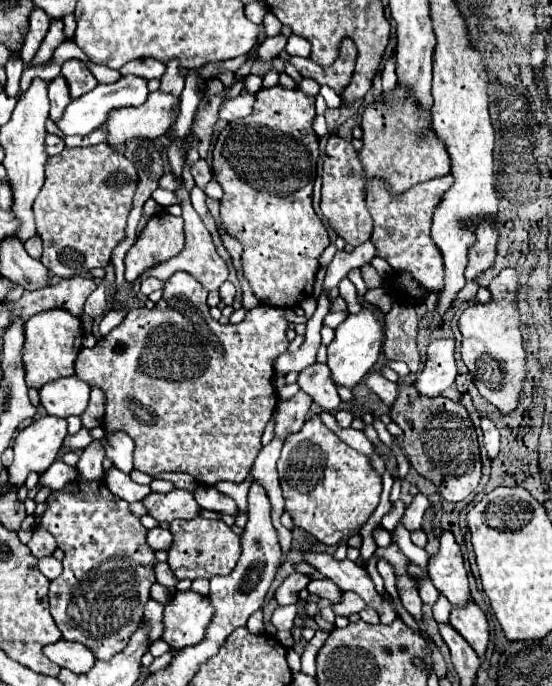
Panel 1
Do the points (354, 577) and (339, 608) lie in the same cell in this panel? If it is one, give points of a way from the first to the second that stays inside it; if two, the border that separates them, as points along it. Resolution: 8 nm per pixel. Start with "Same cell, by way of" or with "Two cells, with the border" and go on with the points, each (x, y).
Two cells, with the border (342, 592), (356, 593), (366, 603), (366, 608)

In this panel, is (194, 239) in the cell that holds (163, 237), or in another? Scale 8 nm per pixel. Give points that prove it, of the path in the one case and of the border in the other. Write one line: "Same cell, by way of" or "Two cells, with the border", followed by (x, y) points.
Two cells, with the border (135, 282), (135, 279), (145, 269), (175, 257), (185, 248), (184, 219), (181, 217)

